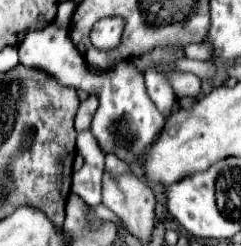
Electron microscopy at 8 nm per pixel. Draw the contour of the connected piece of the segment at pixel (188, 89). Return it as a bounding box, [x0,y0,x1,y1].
[172,74,200,98]

